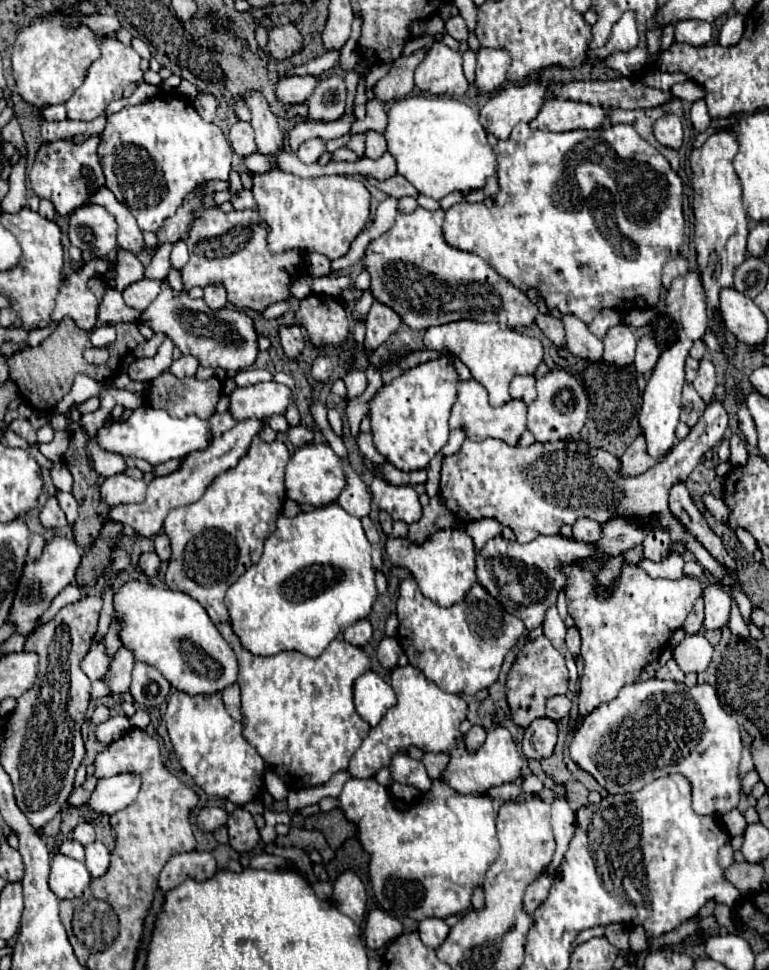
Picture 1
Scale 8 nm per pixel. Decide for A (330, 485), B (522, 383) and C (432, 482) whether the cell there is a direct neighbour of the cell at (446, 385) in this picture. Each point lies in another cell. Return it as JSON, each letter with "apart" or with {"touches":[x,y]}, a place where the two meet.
{"A":"apart","B":"apart","C":{"touches":[431,459]}}

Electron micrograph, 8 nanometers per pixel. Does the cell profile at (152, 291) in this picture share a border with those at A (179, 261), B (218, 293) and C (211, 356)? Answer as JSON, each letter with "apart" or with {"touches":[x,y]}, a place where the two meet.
{"A":"apart","B":"apart","C":{"touches":[155,297]}}

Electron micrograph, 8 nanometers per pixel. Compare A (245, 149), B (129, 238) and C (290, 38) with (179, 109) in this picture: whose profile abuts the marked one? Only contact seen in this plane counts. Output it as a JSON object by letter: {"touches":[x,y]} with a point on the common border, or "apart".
{"A":{"touches":[229,144]},"B":{"touches":[126,207]},"C":"apart"}

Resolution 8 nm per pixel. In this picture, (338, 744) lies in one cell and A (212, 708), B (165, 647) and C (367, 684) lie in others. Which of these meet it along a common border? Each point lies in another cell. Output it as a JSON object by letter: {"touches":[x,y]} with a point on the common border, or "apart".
{"A":{"touches":[252,746]},"B":{"touches":[231,648]},"C":{"touches":[353,699]}}

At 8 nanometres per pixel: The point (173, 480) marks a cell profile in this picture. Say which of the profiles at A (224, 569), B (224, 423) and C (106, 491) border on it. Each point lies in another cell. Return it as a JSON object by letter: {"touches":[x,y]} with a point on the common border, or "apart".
{"A":{"touches":[209,483]},"B":{"touches":[225,432]},"C":{"touches":[131,503]}}

